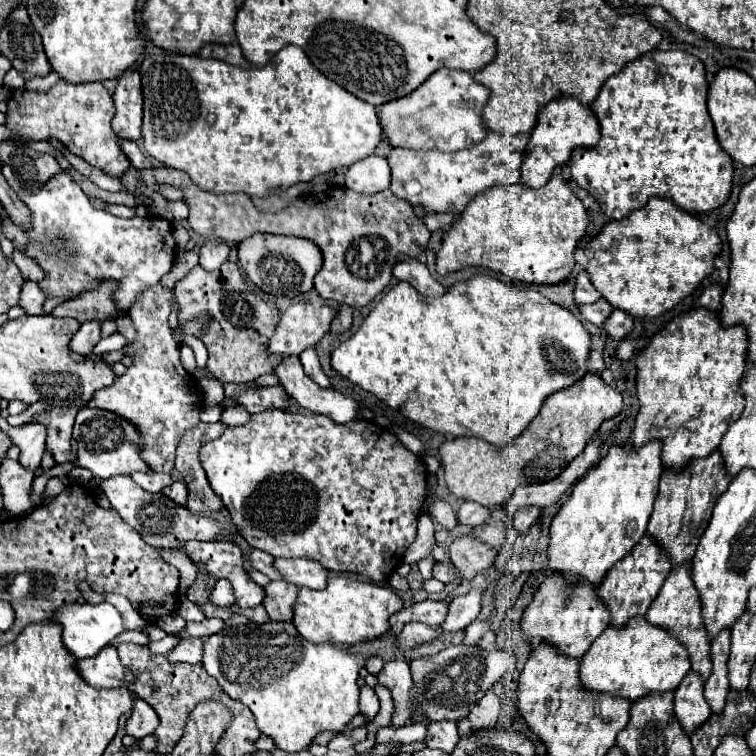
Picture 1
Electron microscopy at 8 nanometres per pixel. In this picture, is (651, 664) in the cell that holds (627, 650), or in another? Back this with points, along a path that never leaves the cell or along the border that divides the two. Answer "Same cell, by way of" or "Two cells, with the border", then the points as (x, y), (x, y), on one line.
Same cell, by way of (630, 657)

